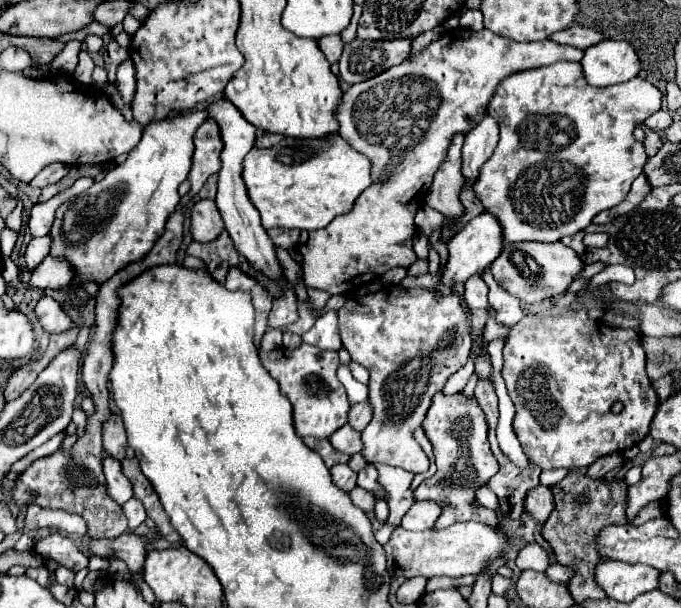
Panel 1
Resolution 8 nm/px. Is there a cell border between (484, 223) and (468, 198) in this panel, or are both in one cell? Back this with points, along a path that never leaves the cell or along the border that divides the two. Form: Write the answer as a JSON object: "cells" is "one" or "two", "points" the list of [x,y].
{"cells":"two","points":[[447,243],[474,216],[478,216],[478,214],[482,214],[485,211]]}

